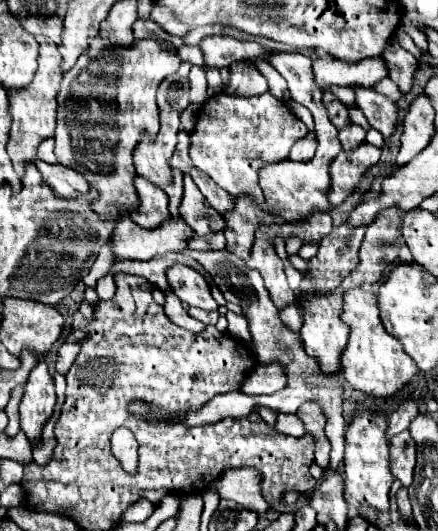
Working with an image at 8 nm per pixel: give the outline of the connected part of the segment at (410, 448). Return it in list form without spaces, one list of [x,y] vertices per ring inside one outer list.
[[[404,430],[390,440],[390,470],[404,486],[412,484],[412,474],[416,466],[416,442],[410,432]]]

